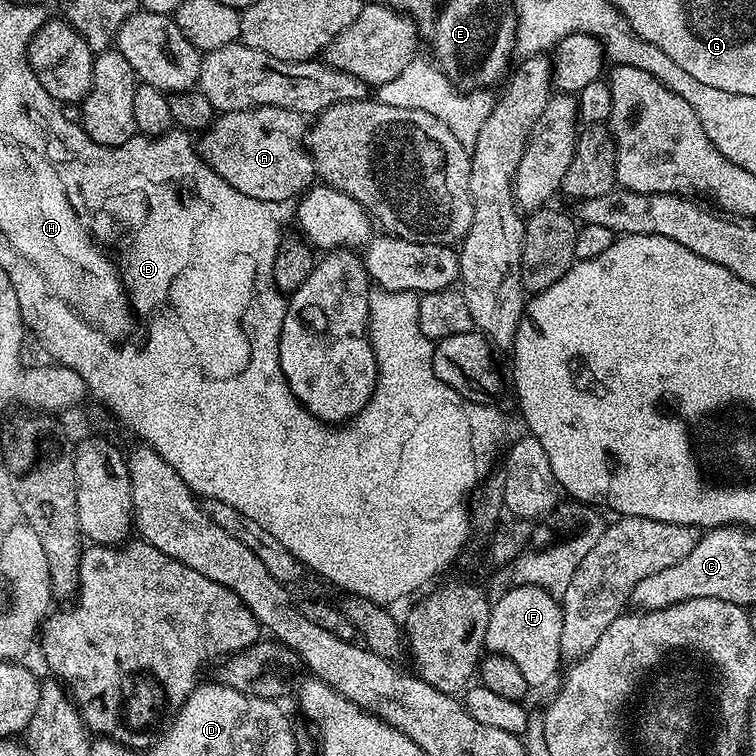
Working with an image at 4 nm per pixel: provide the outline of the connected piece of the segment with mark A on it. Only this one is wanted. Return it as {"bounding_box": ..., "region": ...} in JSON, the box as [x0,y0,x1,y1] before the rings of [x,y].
{"bounding_box":[198,108,317,206],"region":[[[251,108],[226,112],[217,115],[211,126],[199,133],[198,151],[202,159],[226,182],[230,182],[234,190],[250,198],[274,202],[280,206],[283,205],[283,200],[295,201],[304,196],[317,179],[316,164],[312,161],[312,153],[306,147],[304,120],[305,117],[301,113],[291,112],[285,108]]]}

